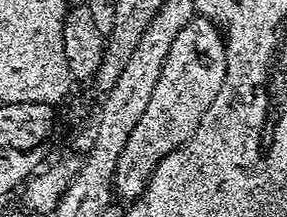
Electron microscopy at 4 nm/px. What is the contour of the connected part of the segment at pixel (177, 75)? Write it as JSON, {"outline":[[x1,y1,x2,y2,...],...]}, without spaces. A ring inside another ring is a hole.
{"outline":[[196,17,177,33,177,41,165,57,161,77,157,77,157,86,149,100,137,129,129,133,125,149,121,149,119,164,115,170,113,191,126,201,134,201,145,193,151,180,151,172,169,153,179,150,195,136,201,125,201,117,213,105,227,72,226,46,211,47,213,24,206,17]]}

